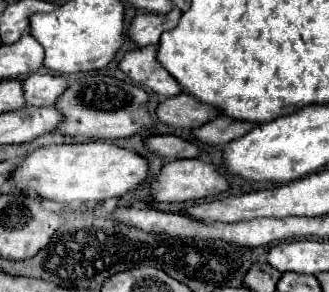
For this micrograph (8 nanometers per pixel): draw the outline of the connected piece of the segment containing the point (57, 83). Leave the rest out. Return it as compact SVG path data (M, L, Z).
M33 73L23 81L23 91L27 105L55 105L61 91L69 87L65 77L49 73Z

